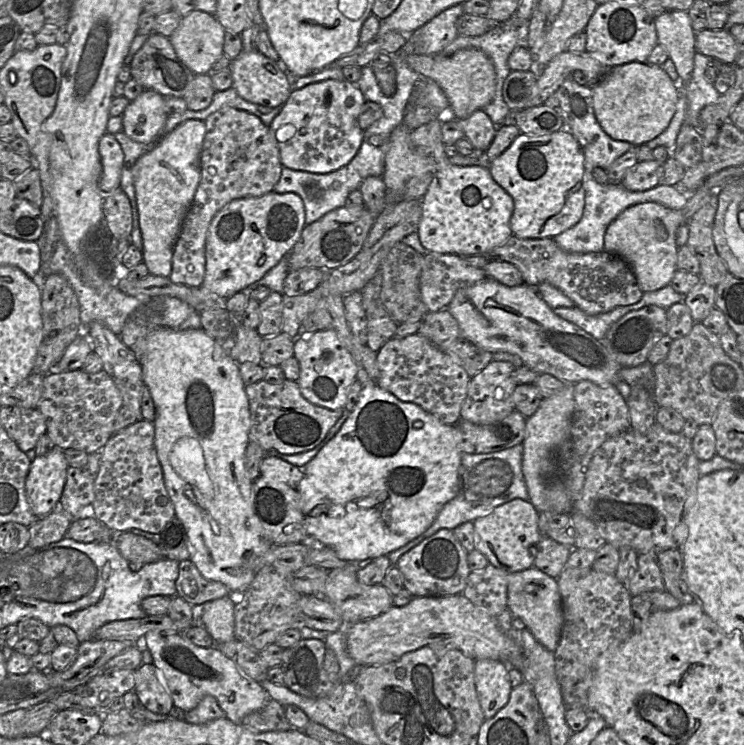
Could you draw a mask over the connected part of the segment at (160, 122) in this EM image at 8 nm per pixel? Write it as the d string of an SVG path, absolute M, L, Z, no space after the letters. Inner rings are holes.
M145 89L125 108L122 114L123 132L139 143L150 143L165 126L165 98L154 90Z

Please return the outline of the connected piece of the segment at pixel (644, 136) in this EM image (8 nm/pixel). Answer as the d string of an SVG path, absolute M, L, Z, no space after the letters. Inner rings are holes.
M629 62L607 70L592 88L596 119L613 140L625 141L634 147L646 145L669 126L678 102L678 85L661 66Z

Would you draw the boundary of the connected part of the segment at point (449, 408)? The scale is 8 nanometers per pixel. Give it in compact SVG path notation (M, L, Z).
M414 333L389 339L377 352L377 365L379 387L401 401L419 405L445 424L458 423L471 377L457 361L426 337Z

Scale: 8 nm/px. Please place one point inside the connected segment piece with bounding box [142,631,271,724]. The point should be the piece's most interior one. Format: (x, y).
(190, 673)

